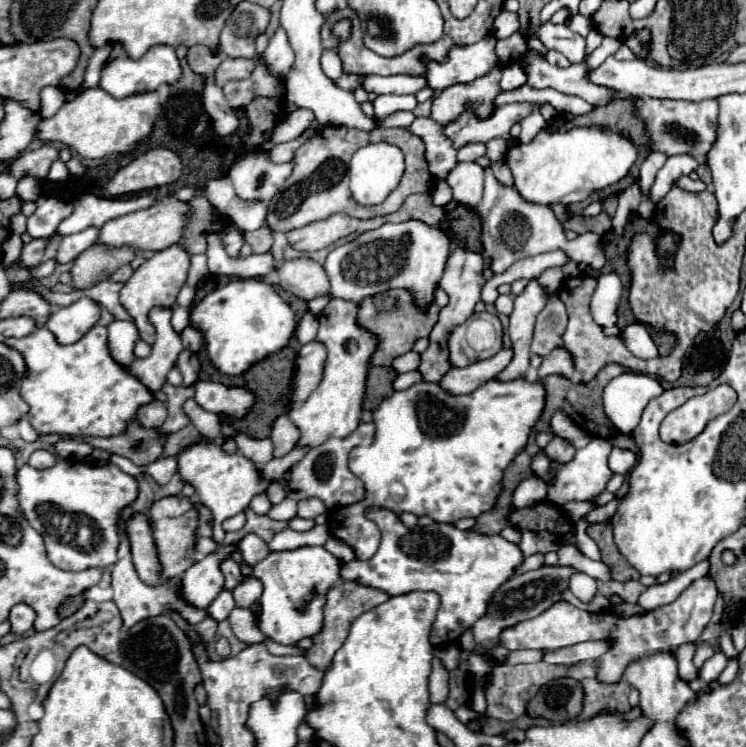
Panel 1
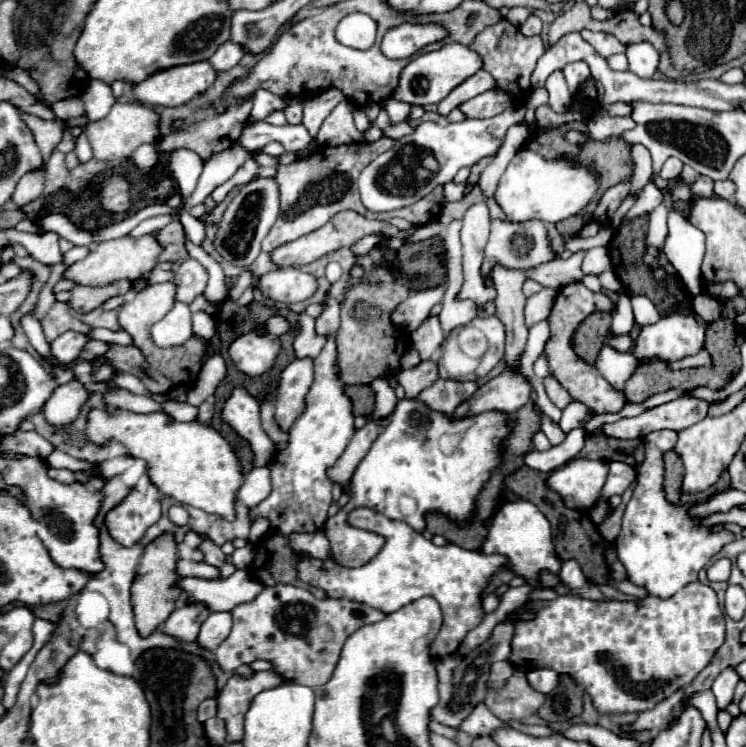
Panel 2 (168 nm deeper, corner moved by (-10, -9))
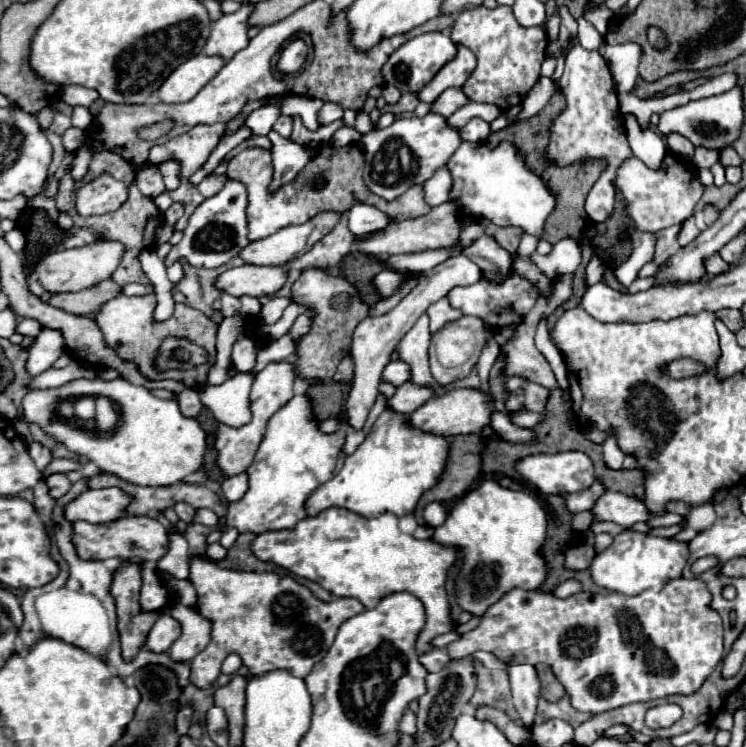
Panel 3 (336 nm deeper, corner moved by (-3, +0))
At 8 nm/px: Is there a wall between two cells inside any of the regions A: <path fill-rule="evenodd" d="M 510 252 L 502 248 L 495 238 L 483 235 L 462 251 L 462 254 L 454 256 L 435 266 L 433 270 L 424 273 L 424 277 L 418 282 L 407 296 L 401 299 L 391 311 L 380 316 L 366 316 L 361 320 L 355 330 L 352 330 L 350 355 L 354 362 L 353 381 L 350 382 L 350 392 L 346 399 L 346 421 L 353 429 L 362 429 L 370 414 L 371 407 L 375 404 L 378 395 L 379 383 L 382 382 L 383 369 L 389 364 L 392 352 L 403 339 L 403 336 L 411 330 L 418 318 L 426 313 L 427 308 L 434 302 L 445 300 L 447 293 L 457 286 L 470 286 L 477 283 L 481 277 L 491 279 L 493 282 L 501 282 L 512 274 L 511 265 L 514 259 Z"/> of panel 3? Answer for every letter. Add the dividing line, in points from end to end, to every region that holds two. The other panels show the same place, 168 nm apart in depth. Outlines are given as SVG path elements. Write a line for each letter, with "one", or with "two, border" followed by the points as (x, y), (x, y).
A: two, border (462, 254), (465, 254), (476, 265), (483, 276)

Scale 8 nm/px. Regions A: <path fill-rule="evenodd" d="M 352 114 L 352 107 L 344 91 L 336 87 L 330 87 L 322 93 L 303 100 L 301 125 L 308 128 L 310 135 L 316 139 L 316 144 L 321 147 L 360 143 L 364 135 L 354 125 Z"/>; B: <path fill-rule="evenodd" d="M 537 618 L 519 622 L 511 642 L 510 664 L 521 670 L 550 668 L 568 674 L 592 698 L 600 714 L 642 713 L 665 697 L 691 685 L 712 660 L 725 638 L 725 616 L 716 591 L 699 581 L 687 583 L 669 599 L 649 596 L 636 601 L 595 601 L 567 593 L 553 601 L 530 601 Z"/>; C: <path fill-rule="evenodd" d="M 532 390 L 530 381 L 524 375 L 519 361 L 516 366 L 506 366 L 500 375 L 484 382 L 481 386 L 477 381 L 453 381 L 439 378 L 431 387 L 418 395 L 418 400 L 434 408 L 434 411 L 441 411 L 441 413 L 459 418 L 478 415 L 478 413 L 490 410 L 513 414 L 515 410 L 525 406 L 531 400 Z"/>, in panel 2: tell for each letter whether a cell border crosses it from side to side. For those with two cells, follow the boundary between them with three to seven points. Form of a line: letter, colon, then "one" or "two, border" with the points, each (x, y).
A: two, border (347, 101), (342, 100), (323, 119), (316, 138)
B: one
C: two, border (479, 386), (465, 400), (453, 414)

